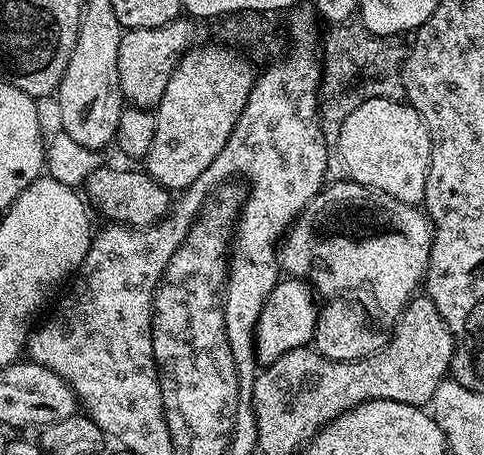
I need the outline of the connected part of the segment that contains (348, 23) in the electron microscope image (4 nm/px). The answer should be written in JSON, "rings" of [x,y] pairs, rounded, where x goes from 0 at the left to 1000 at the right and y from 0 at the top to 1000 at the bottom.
{"rings":[[[725,37],[702,53],[692,53],[676,86],[665,95],[665,191],[661,198],[667,213],[659,257],[663,262],[663,292],[669,297],[676,325],[696,325],[702,284],[709,279],[711,264],[725,251],[733,213],[717,204],[715,191],[740,165],[748,165],[769,152],[789,154],[793,136],[826,108],[829,84],[820,81],[781,81],[752,59],[746,40]]]}

